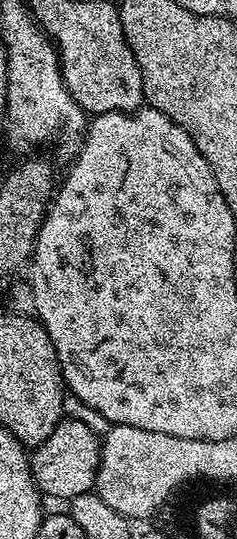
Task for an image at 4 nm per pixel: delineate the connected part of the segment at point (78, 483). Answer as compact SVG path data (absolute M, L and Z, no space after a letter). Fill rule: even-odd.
M64 418L59 425L38 444L30 453L31 473L40 493L44 497L56 496L63 502L69 502L77 494L92 491L99 473L100 433L95 432L85 422Z

